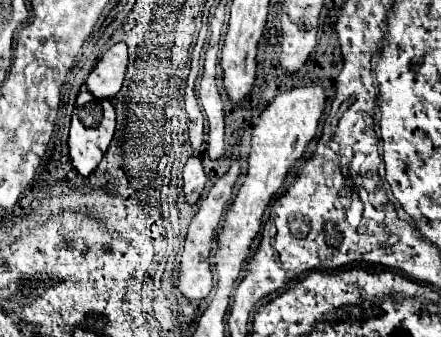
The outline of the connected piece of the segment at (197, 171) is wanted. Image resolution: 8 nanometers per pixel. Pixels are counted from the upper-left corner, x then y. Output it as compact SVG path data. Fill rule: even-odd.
M193 155L183 167L183 195L185 195L185 201L189 205L199 201L203 187L205 187L205 181L207 181L207 177L203 173L201 159L197 155Z

